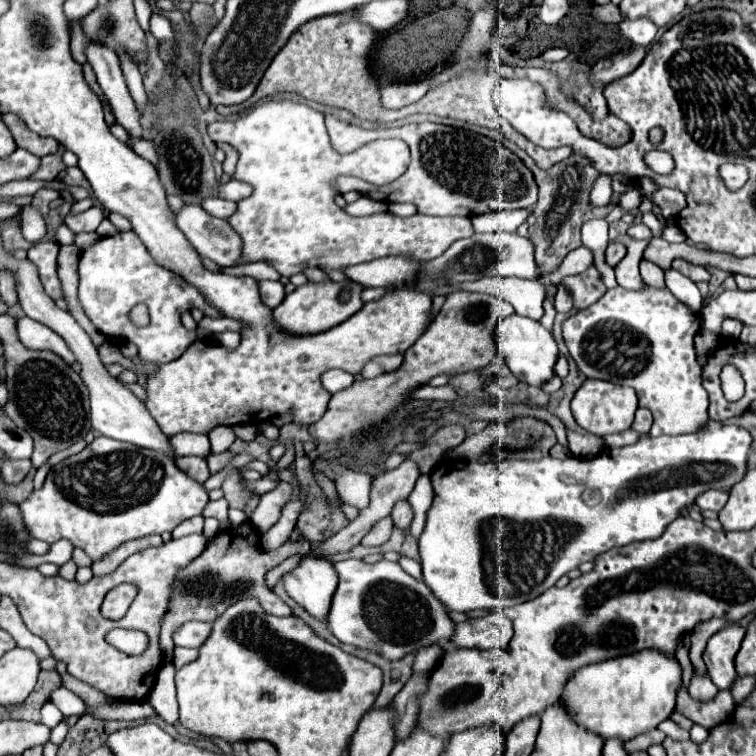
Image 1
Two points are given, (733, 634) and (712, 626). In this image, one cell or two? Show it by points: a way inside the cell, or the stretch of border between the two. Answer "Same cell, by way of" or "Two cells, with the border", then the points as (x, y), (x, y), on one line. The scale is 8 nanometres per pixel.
Two cells, with the border (708, 675), (707, 665), (702, 657), (703, 652), (709, 638), (719, 630), (727, 627), (728, 623)

